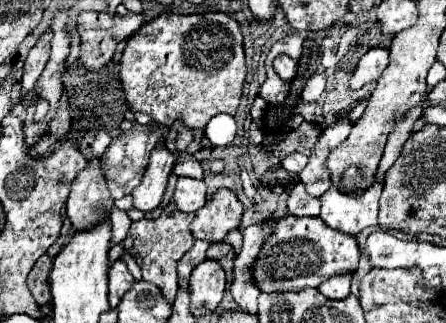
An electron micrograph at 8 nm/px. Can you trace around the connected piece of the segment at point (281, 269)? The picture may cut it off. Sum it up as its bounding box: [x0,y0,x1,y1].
[251,213,357,293]

